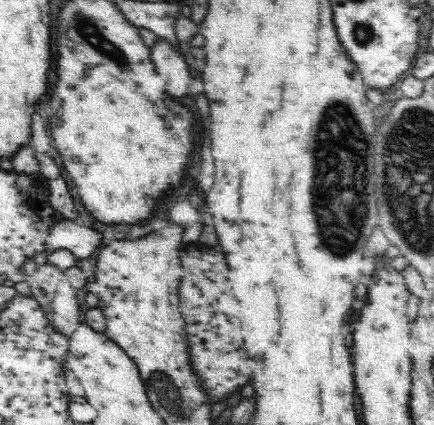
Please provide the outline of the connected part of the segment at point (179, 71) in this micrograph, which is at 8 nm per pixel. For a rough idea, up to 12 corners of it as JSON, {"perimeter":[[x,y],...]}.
{"perimeter":[[158,38],[151,61],[164,90],[180,98],[190,88],[182,50]]}

